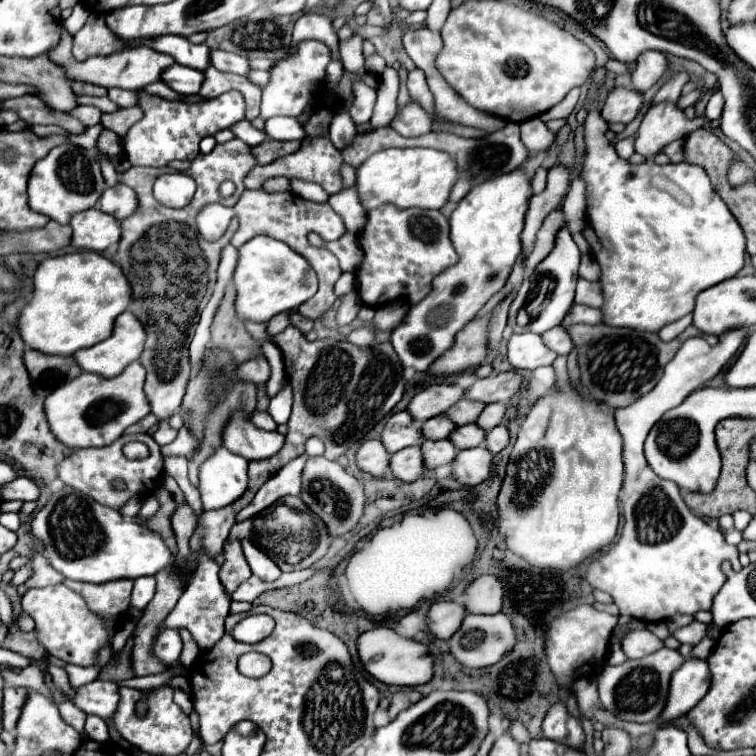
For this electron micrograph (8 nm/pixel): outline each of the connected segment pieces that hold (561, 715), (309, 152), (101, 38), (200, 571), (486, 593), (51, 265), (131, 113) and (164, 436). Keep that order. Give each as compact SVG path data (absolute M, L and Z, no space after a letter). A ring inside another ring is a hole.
M556 702L548 708L542 722L542 732L544 738L574 750L580 750L580 746L584 744L584 730L580 722L566 710L564 702Z
M314 138L314 140L302 140L300 150L296 150L294 154L282 156L280 160L276 160L276 164L266 164L266 166L256 166L248 172L248 176L244 178L244 186L258 190L262 188L262 182L274 176L286 176L286 178L302 178L308 182L316 182L320 184L328 194L336 194L344 188L342 184L342 174L340 174L340 166L342 166L342 154L340 150L332 148L332 142L328 138Z
M92 14L84 28L74 34L72 54L78 62L88 60L90 56L108 56L122 50L122 42L106 26L102 14Z
M206 550L198 554L198 568L196 574L188 586L188 592L184 592L176 604L176 608L170 612L168 620L164 624L168 626L188 626L188 631L198 643L200 650L206 652L220 638L224 636L224 618L230 610L230 596L224 590L222 582L218 580L218 564L212 556L208 556Z
M484 574L466 588L464 604L470 614L498 614L504 604L504 584L496 576Z
M76 252L76 254L62 254L54 258L46 258L36 274L34 274L34 296L30 304L20 314L18 328L22 334L22 340L28 348L36 348L40 352L58 354L58 356L70 356L80 348L94 346L96 342L102 342L112 336L114 320L126 312L126 308L132 302L132 286L128 278L124 276L122 268L104 258L96 252Z
M130 106L130 108L120 108L112 114L102 114L102 124L110 130L114 130L118 136L124 136L124 132L128 132L128 128L132 124L136 124L142 116L142 110L138 106Z
M164 420L164 422L160 422L160 428L152 434L152 438L154 438L160 446L164 446L164 444L170 444L170 442L176 438L176 434L178 434L178 432L168 426L168 420Z

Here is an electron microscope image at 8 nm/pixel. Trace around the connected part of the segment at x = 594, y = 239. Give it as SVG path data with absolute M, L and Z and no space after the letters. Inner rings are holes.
M596 98L588 102L588 116L584 122L586 214L590 220L584 236L592 246L592 256L602 268L600 284L604 290L604 324L658 332L664 324L690 314L698 292L740 272L746 256L746 238L738 220L712 190L704 168L686 162L666 166L658 166L656 162L644 162L640 166L628 164L606 140L604 132L608 130L608 124L594 104Z

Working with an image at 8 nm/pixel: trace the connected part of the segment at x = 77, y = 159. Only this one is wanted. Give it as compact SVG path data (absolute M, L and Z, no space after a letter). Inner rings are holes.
M62 144L56 146L54 150L50 150L50 154L46 158L42 158L40 162L36 162L30 180L28 180L28 196L30 196L30 208L46 214L48 218L60 222L60 224L68 224L70 218L76 212L94 208L98 198L102 196L106 184L100 172L100 164L96 162L94 154L76 146L76 144Z

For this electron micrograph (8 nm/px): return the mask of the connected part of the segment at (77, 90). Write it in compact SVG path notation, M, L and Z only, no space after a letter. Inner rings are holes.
M72 82L72 90L74 90L74 94L78 94L78 96L104 96L104 94L108 94L108 90L106 88L90 88L90 84L86 84L86 82Z

